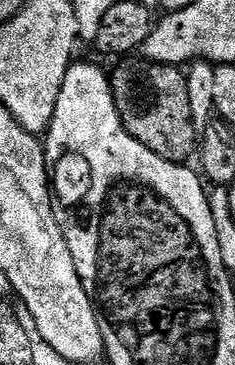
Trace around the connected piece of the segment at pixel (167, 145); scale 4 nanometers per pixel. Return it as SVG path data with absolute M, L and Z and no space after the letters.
M134 59L119 63L122 65L110 76L114 101L128 134L132 134L136 142L148 146L152 154L173 164L186 164L190 159L194 160L200 148L200 132L194 126L192 106L188 102L186 72L173 64Z

